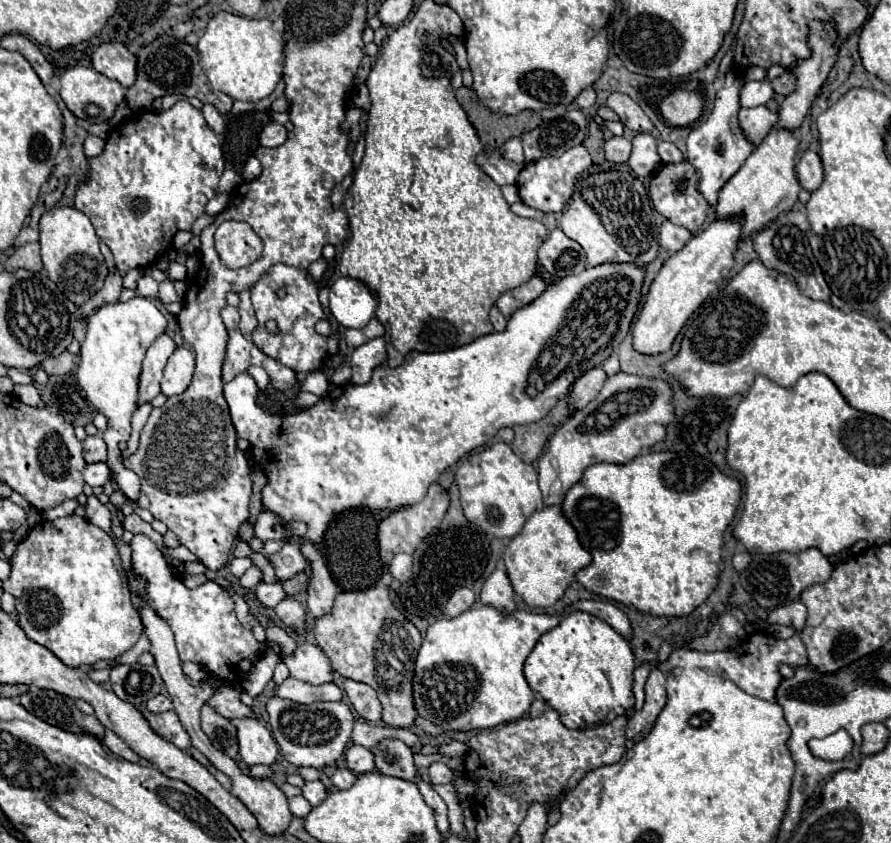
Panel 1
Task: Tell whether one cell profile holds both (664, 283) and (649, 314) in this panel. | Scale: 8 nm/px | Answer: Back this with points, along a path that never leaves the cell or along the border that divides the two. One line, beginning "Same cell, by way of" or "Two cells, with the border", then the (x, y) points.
Same cell, by way of (662, 300)

